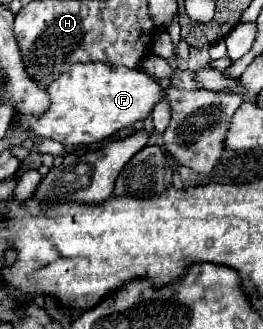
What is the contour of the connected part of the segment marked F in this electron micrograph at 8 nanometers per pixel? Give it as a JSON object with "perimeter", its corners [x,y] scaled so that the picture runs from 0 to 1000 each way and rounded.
{"perimeter":[[[407,191],[285,198],[262,222],[240,222],[186,264],[194,325],[156,356],[80,356],[72,374],[95,392],[125,392],[141,410],[224,429],[240,441],[346,441],[376,435],[445,398],[551,368],[582,325],[620,301],[627,264],[551,216],[475,210]]]}

